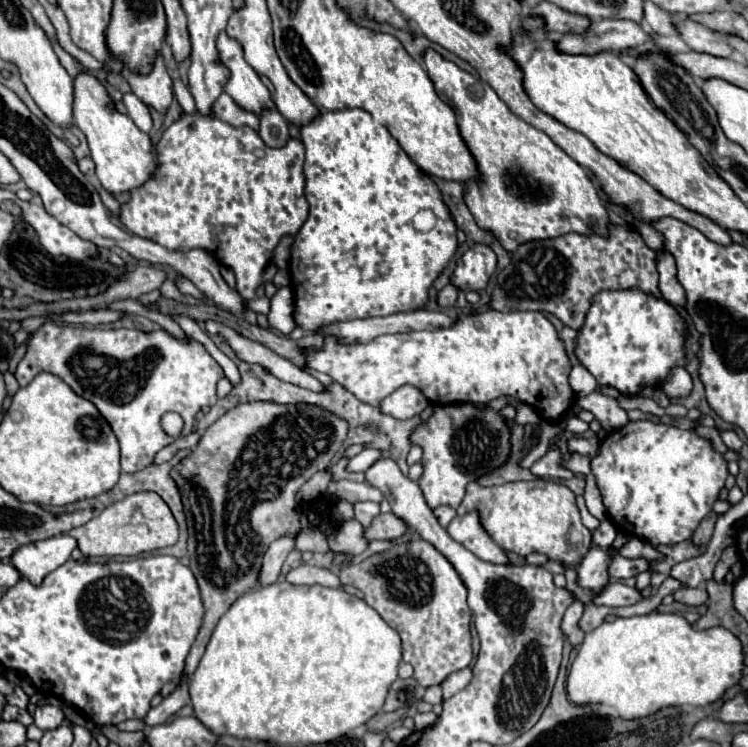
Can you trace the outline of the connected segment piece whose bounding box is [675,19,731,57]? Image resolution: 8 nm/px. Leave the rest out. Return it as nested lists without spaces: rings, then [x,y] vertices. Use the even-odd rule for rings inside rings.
[[[691,19],[677,21],[675,29],[679,31],[679,37],[693,51],[709,53],[709,55],[715,55],[715,57],[729,57],[731,55],[731,47],[727,45],[727,41],[721,35],[717,35],[715,31],[697,23],[697,21],[691,21]]]

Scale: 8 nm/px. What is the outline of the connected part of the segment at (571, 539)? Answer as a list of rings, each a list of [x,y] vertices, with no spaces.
[[[533,479],[515,481],[499,487],[483,487],[469,483],[465,499],[457,507],[457,515],[477,511],[483,529],[503,549],[517,555],[543,553],[553,561],[567,565],[579,565],[581,557],[591,547],[591,531],[581,523],[575,493],[555,481]]]

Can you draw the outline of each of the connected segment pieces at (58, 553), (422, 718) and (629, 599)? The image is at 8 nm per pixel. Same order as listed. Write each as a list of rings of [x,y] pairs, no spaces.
[[[57,535],[51,539],[43,539],[19,547],[11,555],[11,563],[33,585],[41,585],[43,577],[53,569],[57,569],[59,565],[63,565],[71,557],[71,551],[75,547],[77,541],[71,535]]]
[[[429,711],[429,713],[417,713],[417,715],[415,715],[415,729],[417,729],[417,731],[427,729],[429,725],[435,723],[435,719],[437,719],[437,715],[435,715],[433,711]]]
[[[609,583],[597,597],[593,597],[595,605],[607,605],[607,607],[635,605],[641,599],[643,595],[635,587],[625,587],[625,585],[615,585],[615,583]]]

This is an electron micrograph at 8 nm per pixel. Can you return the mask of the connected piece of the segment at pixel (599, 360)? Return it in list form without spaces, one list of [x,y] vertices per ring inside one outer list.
[[[641,289],[599,291],[575,339],[575,355],[599,385],[613,387],[621,395],[637,395],[645,387],[657,389],[673,367],[687,365],[687,335],[687,321],[669,301]]]

